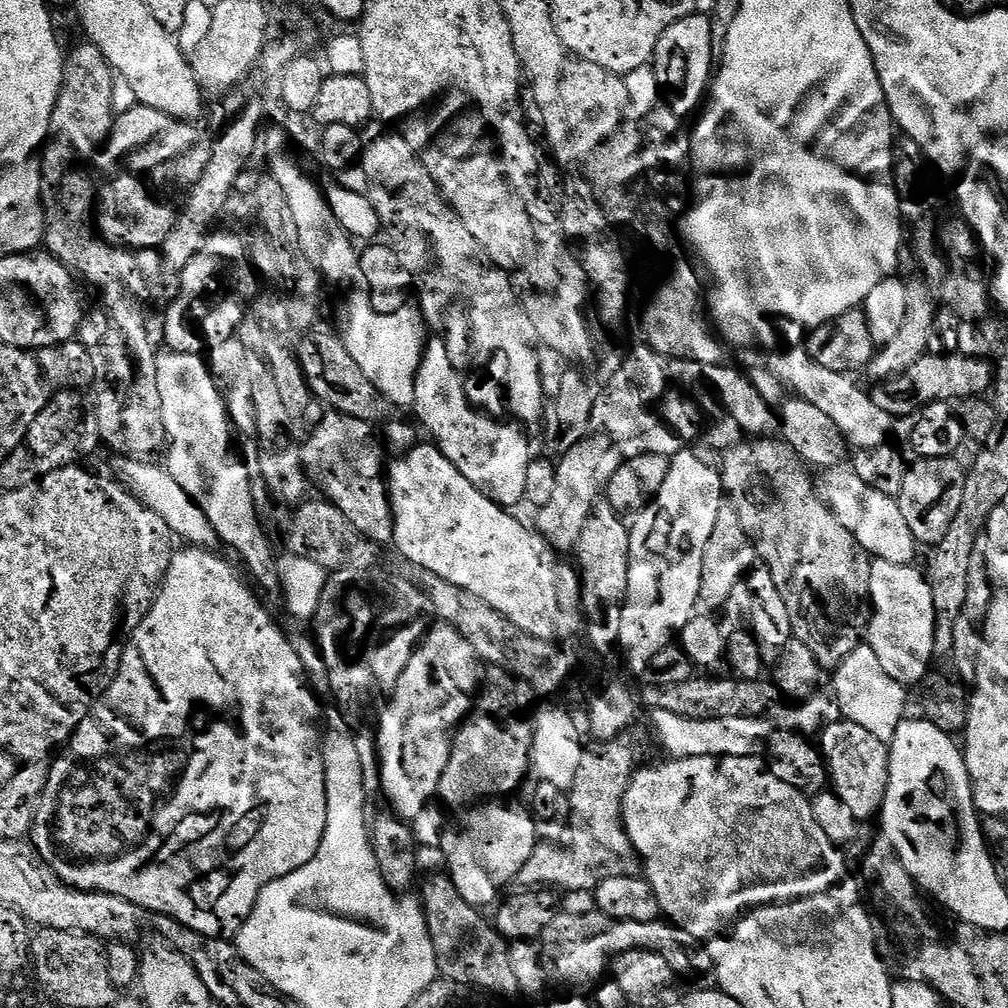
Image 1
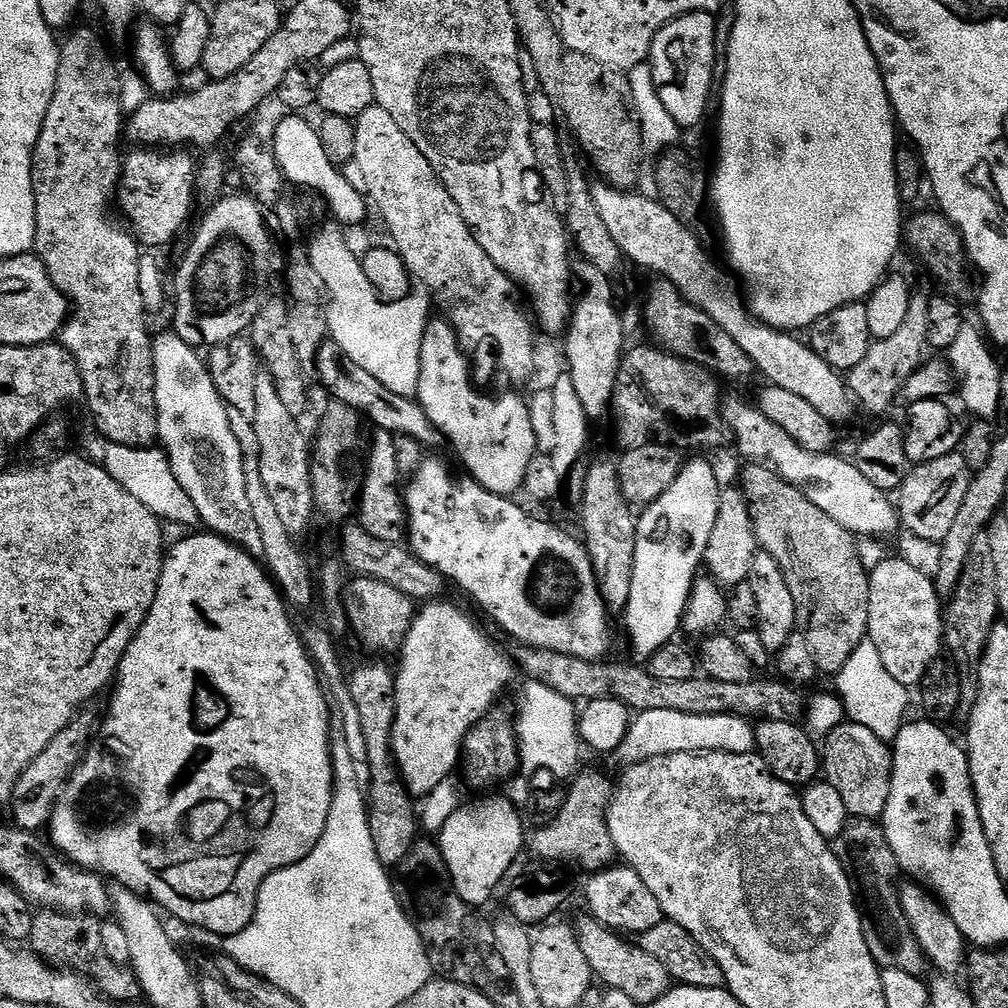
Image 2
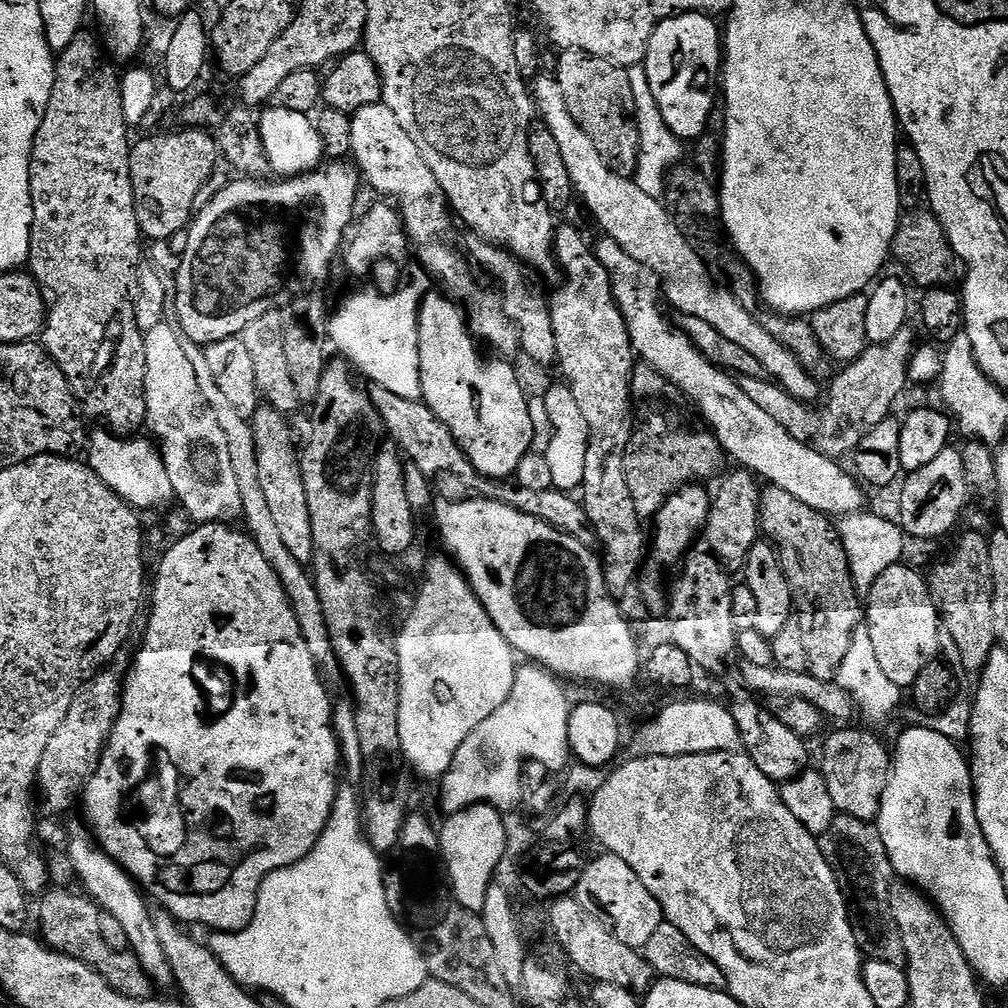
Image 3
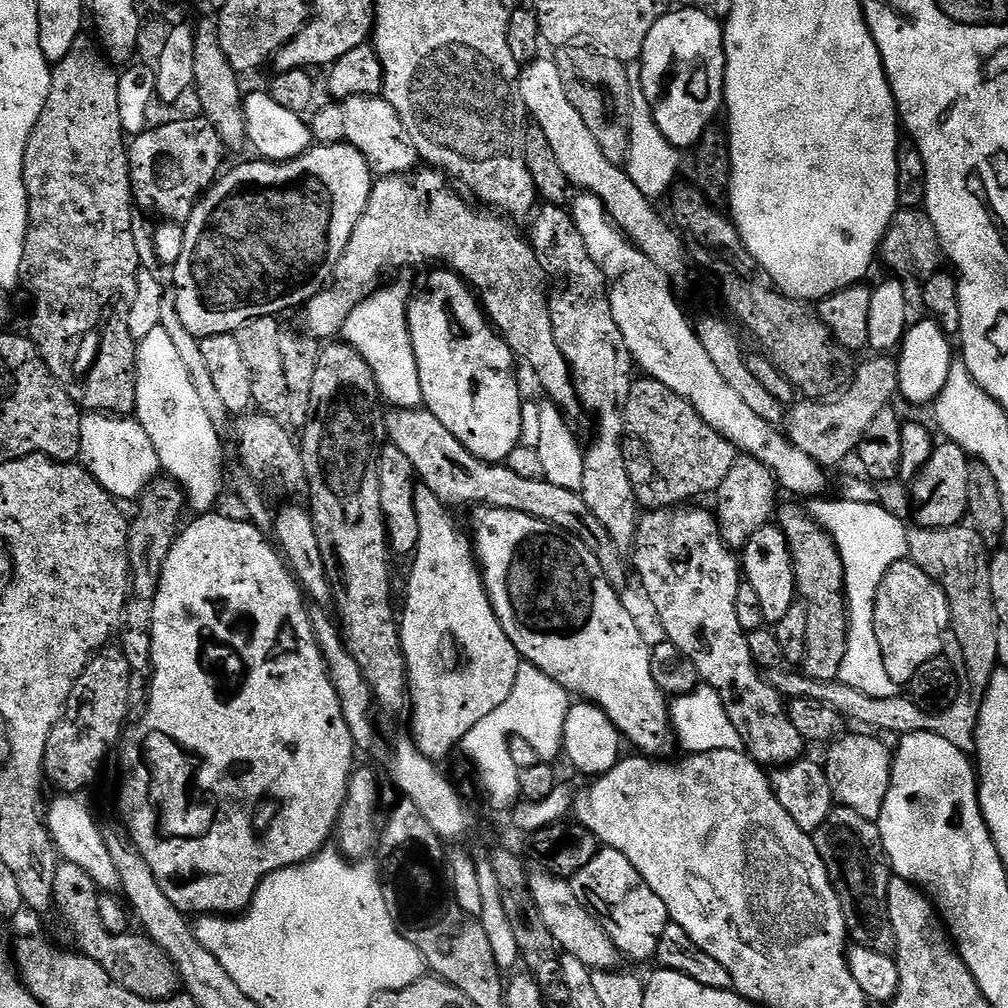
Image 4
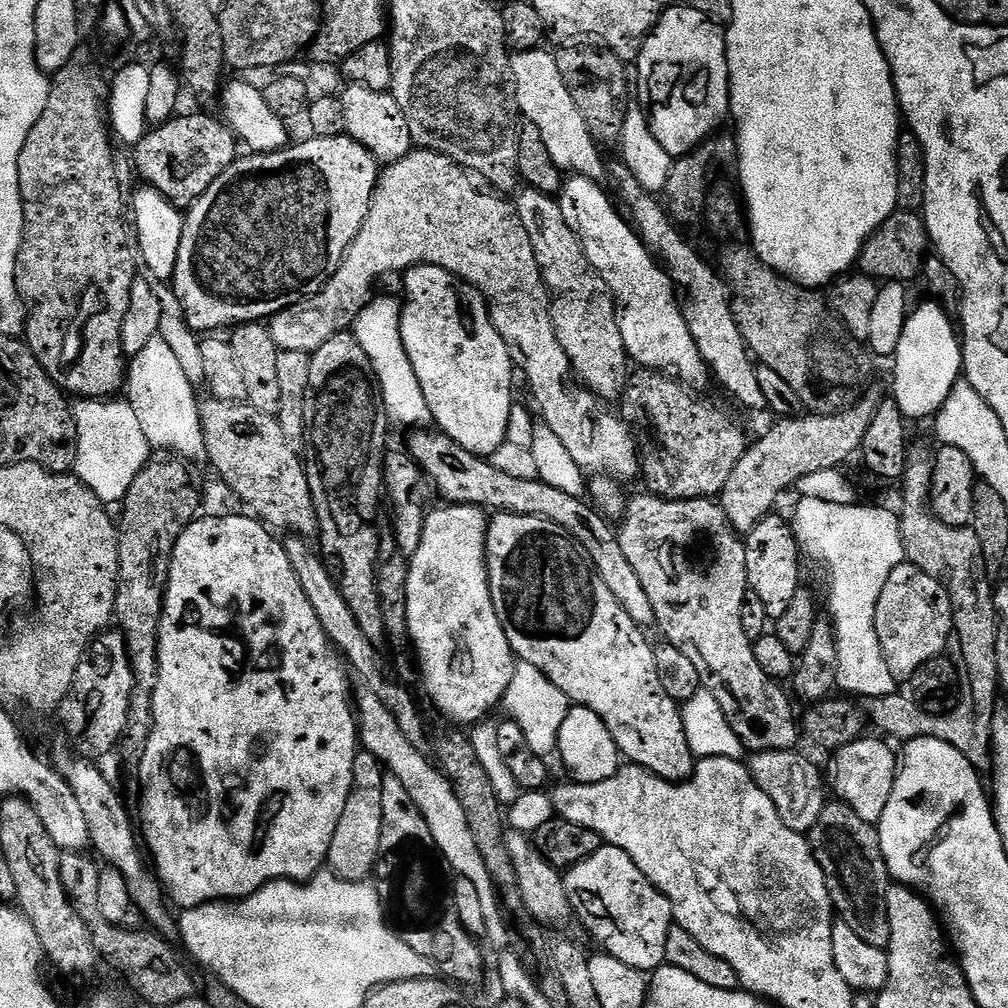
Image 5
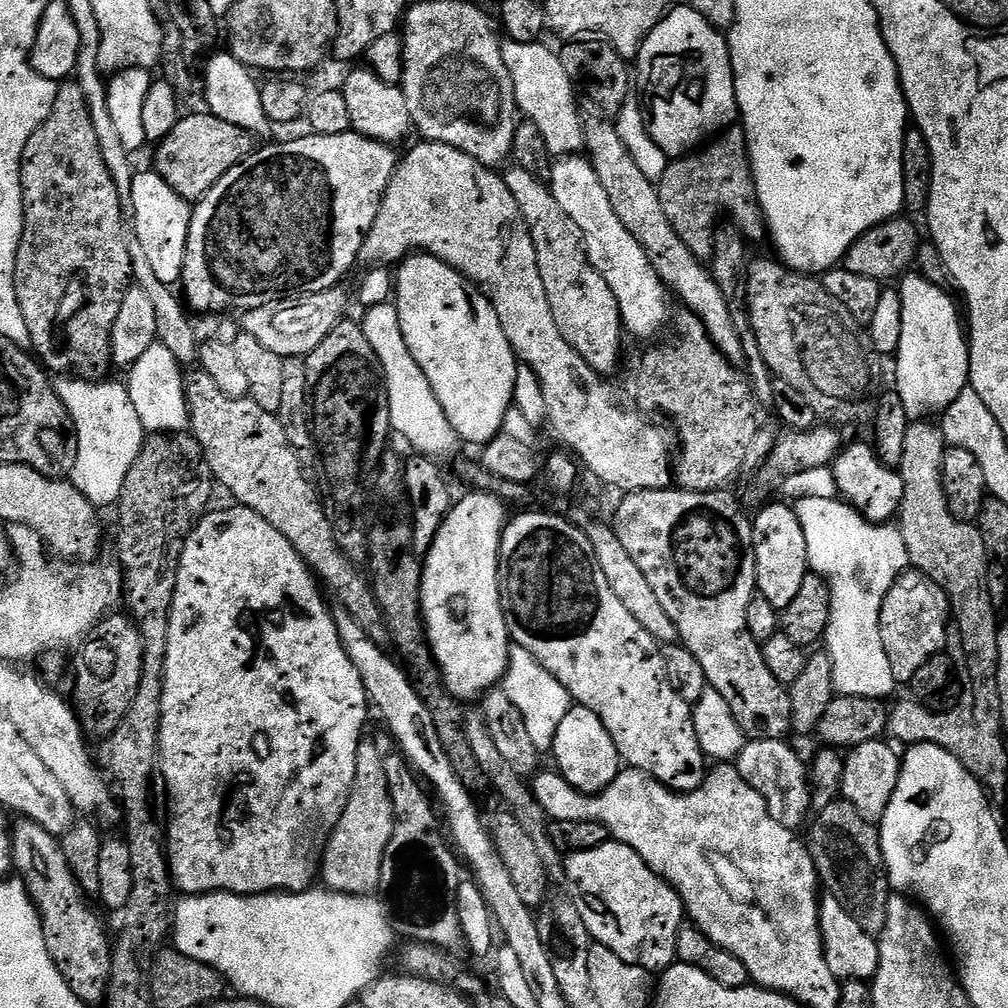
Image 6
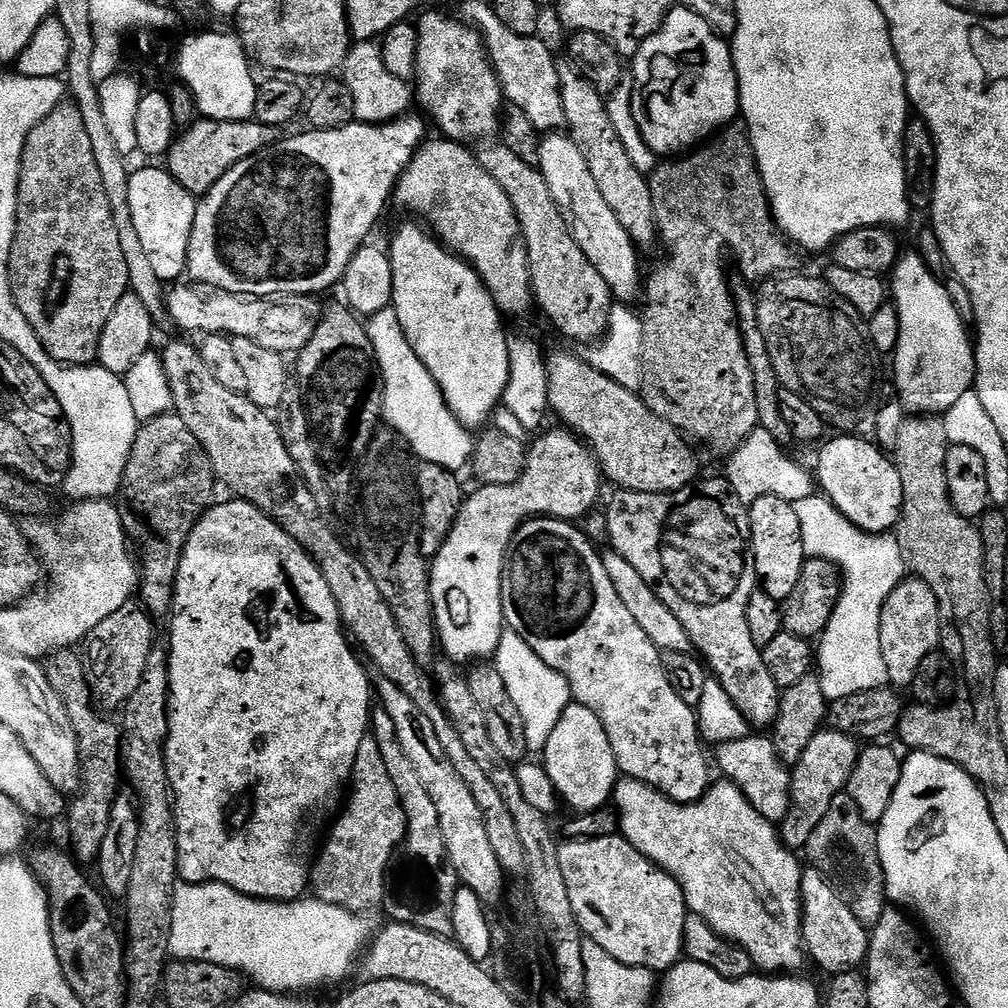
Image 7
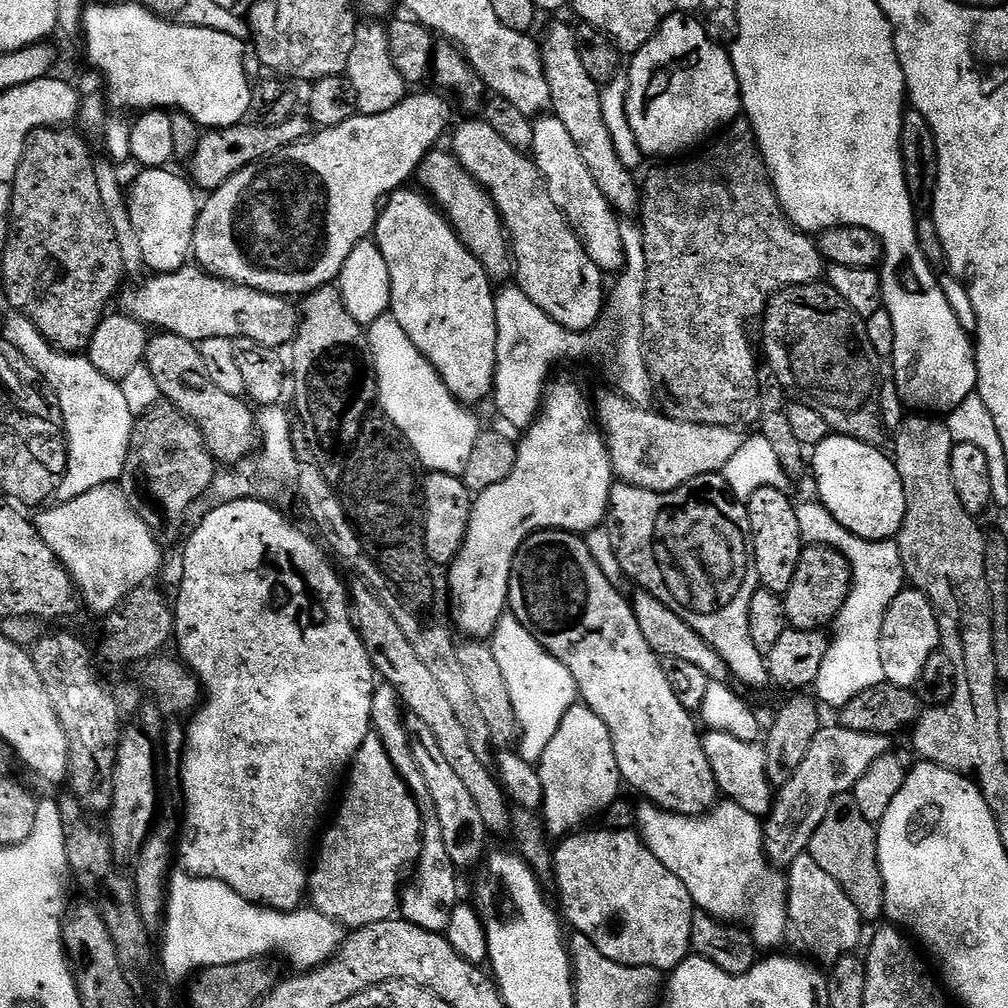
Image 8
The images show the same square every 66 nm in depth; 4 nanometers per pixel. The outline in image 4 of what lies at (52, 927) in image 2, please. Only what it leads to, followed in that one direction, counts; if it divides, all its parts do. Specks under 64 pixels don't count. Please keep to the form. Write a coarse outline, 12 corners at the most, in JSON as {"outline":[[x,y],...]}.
{"outline":[[57,863],[52,908],[80,955],[138,998],[182,985],[147,935],[110,934],[96,883]]}

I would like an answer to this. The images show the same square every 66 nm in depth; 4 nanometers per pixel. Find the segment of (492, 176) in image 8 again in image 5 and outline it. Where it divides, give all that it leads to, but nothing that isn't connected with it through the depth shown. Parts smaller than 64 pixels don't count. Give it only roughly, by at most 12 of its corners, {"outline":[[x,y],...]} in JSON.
{"outline":[[524,186],[516,213],[554,334],[584,387],[619,401],[630,359],[615,302],[559,199]]}

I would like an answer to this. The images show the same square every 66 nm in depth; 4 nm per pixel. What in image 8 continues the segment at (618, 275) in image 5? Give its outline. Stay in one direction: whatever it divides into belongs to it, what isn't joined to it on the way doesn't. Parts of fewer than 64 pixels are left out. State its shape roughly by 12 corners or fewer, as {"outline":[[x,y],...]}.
{"outline":[[533,121],[530,154],[590,260],[624,267],[621,221],[566,126]]}

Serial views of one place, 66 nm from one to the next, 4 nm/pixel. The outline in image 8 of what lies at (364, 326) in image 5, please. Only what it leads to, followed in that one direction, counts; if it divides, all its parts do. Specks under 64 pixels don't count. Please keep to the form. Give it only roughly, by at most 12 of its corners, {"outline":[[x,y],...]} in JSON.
{"outline":[[391,314],[367,329],[378,404],[428,472],[482,425]]}

